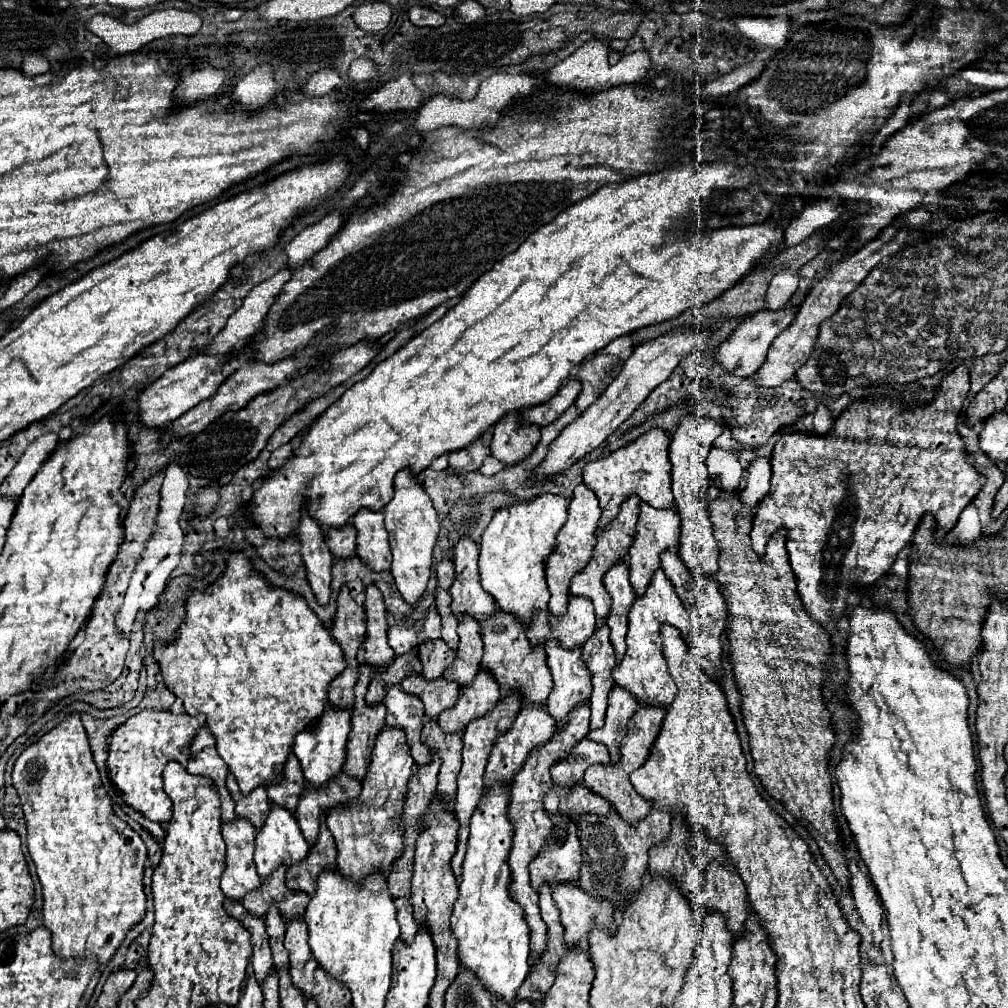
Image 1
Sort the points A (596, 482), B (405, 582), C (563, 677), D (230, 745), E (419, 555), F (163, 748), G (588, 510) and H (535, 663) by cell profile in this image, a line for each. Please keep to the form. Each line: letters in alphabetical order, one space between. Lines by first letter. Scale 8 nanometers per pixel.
A
B E
C
D
F
G
H

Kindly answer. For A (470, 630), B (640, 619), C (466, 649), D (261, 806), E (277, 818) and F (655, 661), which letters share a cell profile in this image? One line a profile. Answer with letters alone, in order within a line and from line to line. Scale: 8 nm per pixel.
A C
B F
D
E

